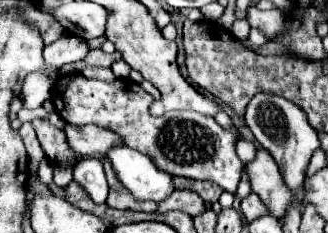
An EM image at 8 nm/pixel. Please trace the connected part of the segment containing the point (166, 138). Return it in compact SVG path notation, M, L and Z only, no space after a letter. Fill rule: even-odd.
M63 74L53 84L51 98L53 98L55 110L59 112L59 116L67 124L75 124L75 126L95 124L95 126L101 126L105 130L111 130L111 132L119 134L121 140L125 142L125 146L143 152L145 156L149 156L155 162L155 166L159 170L163 170L171 176L185 176L185 178L191 178L191 180L207 180L207 182L213 182L213 184L221 186L223 190L227 190L231 194L237 192L237 186L239 186L241 172L243 172L245 164L235 154L235 142L239 138L239 132L235 128L223 128L211 116L203 116L203 114L193 112L193 110L177 110L177 112L169 112L169 114L163 114L163 116L151 116L149 106L153 102L153 96L149 96L133 80L115 80L115 82L107 84L107 82L101 82L101 80L89 80L83 74Z

